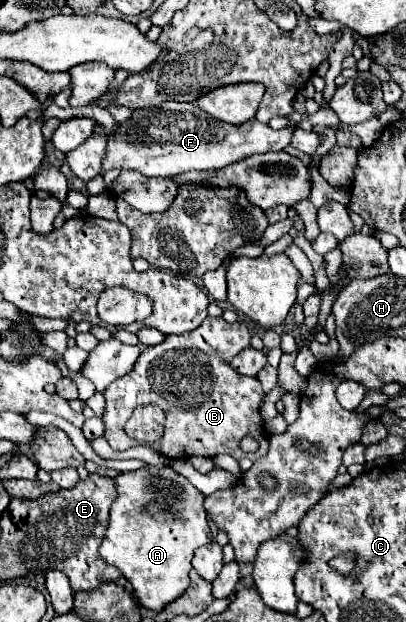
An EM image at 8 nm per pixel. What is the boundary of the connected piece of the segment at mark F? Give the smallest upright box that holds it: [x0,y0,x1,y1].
[102,103,292,177]

